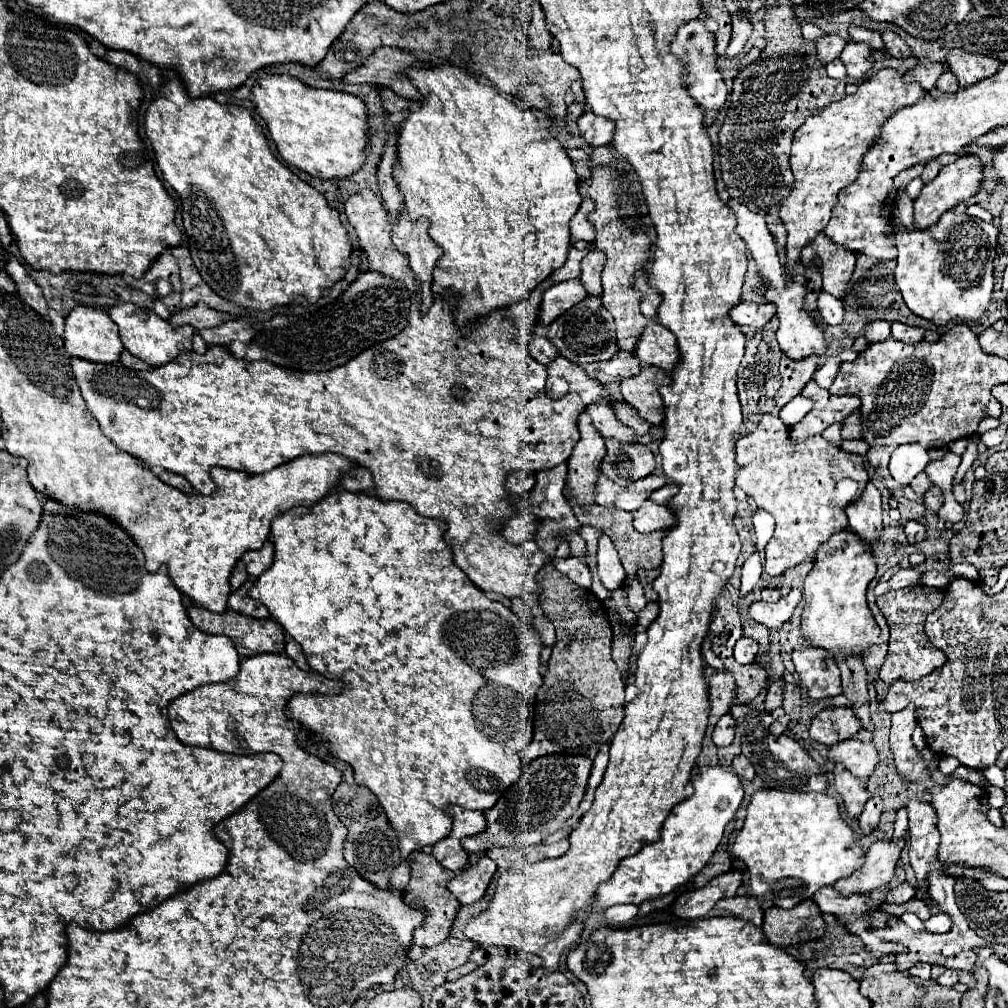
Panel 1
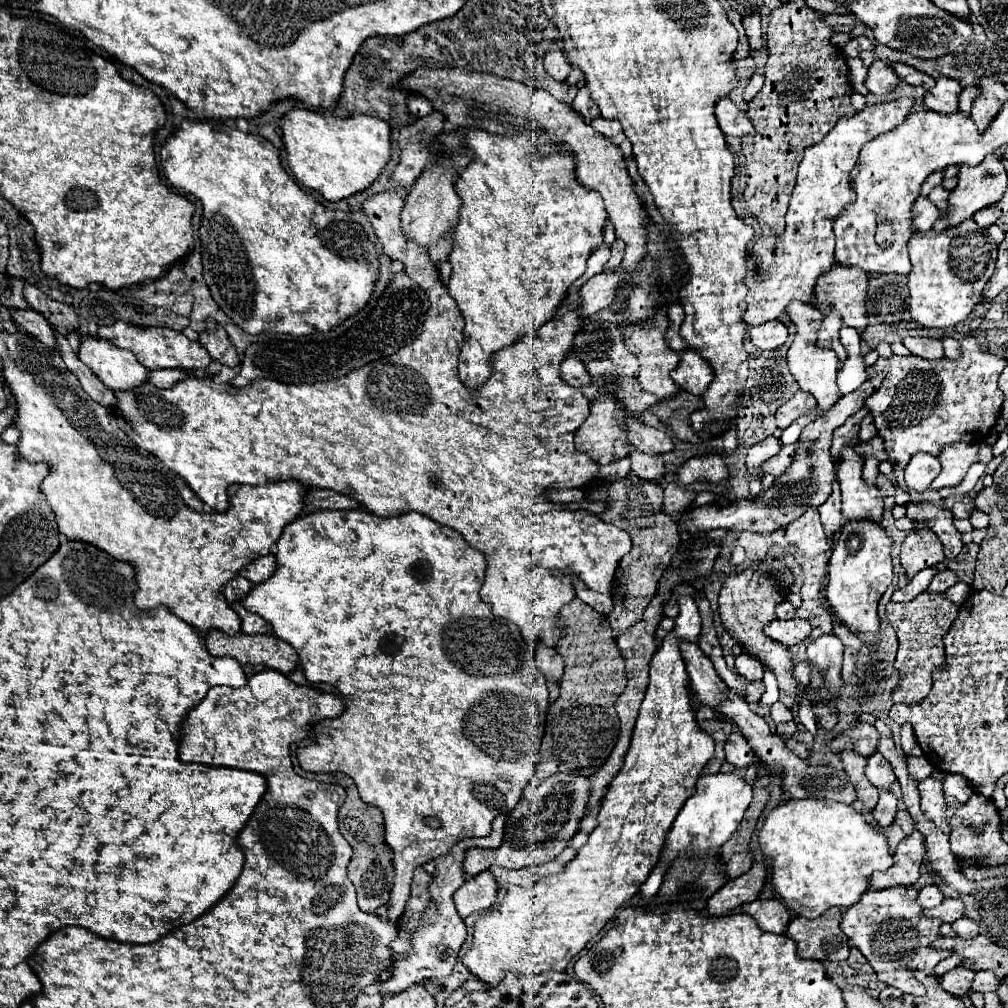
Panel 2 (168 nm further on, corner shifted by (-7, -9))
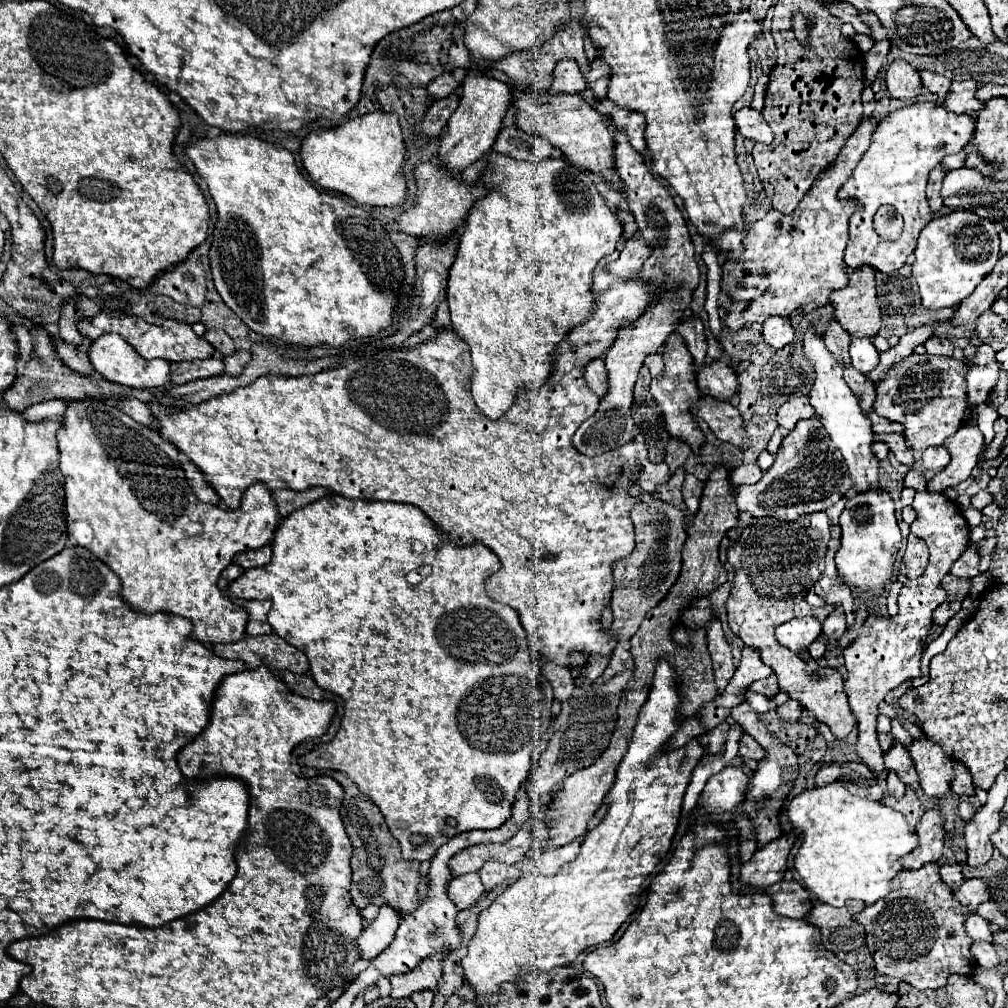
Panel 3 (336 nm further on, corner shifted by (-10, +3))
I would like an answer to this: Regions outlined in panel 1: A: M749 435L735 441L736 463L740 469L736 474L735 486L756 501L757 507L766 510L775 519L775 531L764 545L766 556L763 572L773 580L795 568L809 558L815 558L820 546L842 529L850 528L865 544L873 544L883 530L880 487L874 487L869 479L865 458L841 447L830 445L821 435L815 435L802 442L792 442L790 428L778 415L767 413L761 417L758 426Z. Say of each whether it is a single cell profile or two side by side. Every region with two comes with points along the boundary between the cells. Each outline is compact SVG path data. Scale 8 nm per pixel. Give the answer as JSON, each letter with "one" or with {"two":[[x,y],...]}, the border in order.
{"A":{"two":[[871,480],[861,493],[844,508],[848,527]]}}

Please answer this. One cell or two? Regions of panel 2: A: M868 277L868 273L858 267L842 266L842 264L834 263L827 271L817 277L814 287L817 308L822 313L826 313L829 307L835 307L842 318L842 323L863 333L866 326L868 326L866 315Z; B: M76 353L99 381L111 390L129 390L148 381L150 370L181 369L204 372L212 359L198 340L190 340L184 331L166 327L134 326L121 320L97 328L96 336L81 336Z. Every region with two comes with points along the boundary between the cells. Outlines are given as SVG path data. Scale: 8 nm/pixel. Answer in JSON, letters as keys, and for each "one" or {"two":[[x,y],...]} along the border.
{"A":"one","B":{"two":[[96,336],[109,339],[119,347],[128,349],[148,371]]}}

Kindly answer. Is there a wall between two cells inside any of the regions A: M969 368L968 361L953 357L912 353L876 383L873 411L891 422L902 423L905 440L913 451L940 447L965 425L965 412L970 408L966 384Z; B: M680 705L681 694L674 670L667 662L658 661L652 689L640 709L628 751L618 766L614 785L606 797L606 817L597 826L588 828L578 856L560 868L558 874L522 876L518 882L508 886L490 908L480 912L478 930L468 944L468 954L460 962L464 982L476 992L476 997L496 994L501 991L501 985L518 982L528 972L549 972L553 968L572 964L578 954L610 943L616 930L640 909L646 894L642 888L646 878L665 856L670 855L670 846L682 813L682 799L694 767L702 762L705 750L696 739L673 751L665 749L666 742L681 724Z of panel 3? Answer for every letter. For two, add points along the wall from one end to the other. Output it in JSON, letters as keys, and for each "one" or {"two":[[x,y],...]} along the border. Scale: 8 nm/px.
{"A":"one","B":"one"}

